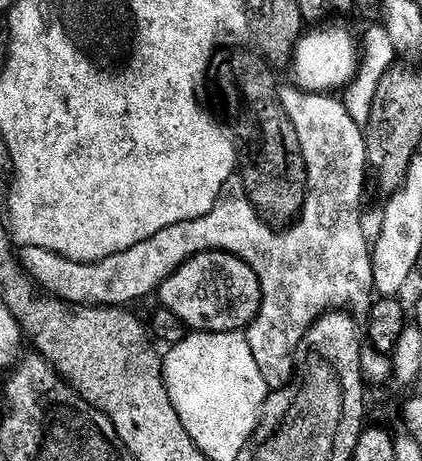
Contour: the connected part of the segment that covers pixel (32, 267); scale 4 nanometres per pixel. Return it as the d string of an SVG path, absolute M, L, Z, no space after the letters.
M290 86L280 89L279 99L281 109L295 126L295 134L299 134L299 146L305 159L305 174L308 180L305 204L301 207L299 219L289 226L294 228L289 228L286 232L276 232L273 229L276 227L266 223L248 195L240 191L233 192L243 184L242 177L234 174L225 183L225 192L228 194L222 195L206 216L167 226L167 230L159 230L159 234L147 238L147 242L139 242L139 246L131 246L131 250L111 254L107 258L96 260L94 264L84 264L79 260L60 256L57 252L22 247L19 252L21 264L42 289L52 296L68 301L69 304L129 306L132 300L141 300L144 296L149 296L152 292L154 295L158 291L157 260L181 262L188 257L198 256L201 252L229 252L239 257L244 264L249 264L259 278L261 308L247 329L247 339L251 354L255 354L255 362L259 362L259 370L270 389L281 388L289 382L292 354L307 334L309 326L326 312L345 306L348 300L353 300L373 288L373 257L370 237L369 240L365 237L365 228L361 225L361 195L365 192L365 176L367 180L365 133L362 125L351 118L340 99L329 94L306 92Z

